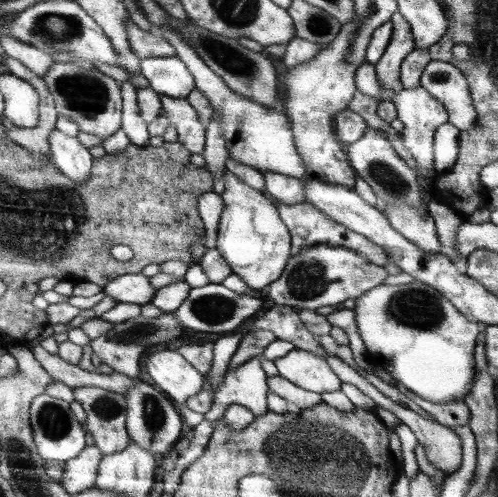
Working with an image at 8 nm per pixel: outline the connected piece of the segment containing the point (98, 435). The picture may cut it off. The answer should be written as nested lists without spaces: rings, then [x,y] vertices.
[[[83,386],[73,388],[73,395],[75,401],[83,406],[87,414],[86,426],[93,436],[93,445],[97,446],[104,456],[120,452],[132,442],[126,426],[127,400],[124,394],[99,386]]]

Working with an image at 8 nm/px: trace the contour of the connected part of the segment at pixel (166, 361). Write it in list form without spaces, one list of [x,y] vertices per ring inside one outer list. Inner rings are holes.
[[[177,350],[152,353],[146,362],[148,374],[166,396],[177,405],[202,390],[204,377]]]

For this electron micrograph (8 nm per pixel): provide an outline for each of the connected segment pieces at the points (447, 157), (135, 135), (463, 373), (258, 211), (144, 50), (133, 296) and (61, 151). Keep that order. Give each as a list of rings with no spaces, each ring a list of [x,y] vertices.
[[[446,121],[435,130],[433,160],[436,172],[452,167],[457,160],[460,147],[460,129]]]
[[[131,81],[121,84],[121,97],[124,99],[124,117],[121,121],[121,129],[127,134],[127,138],[134,146],[146,148],[149,146],[150,133],[148,123],[141,117],[137,93],[139,88]]]
[[[417,279],[410,284],[392,286],[380,284],[374,289],[370,289],[368,292],[361,294],[356,299],[356,306],[354,306],[353,310],[356,313],[356,316],[354,316],[356,327],[358,327],[358,332],[362,337],[366,350],[378,364],[381,364],[391,374],[392,378],[398,382],[399,387],[411,396],[420,396],[430,402],[454,402],[464,400],[465,396],[469,394],[470,389],[473,387],[475,377],[475,357],[477,355],[475,344],[480,330],[478,329],[477,321],[468,319],[439,290],[419,282]]]
[[[226,169],[224,193],[221,197],[224,209],[220,216],[216,248],[222,258],[250,289],[260,292],[275,282],[291,257],[291,236],[280,219],[278,210],[263,192],[241,182]]]
[[[127,20],[127,33],[131,49],[142,59],[160,56],[175,56],[175,48],[159,32],[142,30]]]
[[[140,273],[124,274],[114,279],[103,288],[104,295],[119,302],[133,302],[134,304],[150,303],[154,297],[154,290],[149,279]]]
[[[56,127],[52,129],[48,143],[52,162],[58,172],[78,184],[86,184],[93,164],[89,149],[83,146],[77,137],[68,136]]]

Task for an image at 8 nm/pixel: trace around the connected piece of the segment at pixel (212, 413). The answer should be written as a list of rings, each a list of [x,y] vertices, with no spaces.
[[[261,357],[250,358],[242,366],[228,370],[214,393],[211,409],[204,413],[205,419],[217,422],[231,404],[246,406],[255,418],[266,414],[269,411],[267,378]]]

